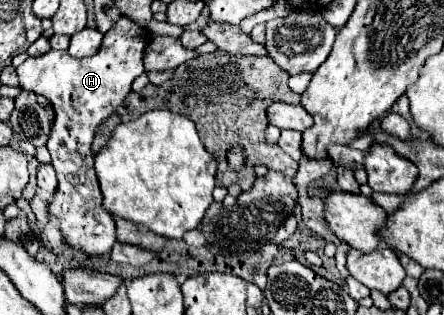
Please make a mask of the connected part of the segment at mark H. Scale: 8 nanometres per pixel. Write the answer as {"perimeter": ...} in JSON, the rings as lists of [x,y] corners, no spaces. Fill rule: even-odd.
{"perimeter":[[[120,16],[120,20],[114,24],[114,28],[110,28],[104,34],[104,40],[102,40],[102,46],[100,46],[98,54],[94,54],[90,58],[76,60],[66,50],[50,50],[42,56],[28,58],[26,62],[22,62],[16,68],[20,86],[24,90],[32,90],[36,94],[46,96],[52,102],[54,112],[56,112],[46,148],[52,156],[52,166],[58,174],[58,188],[54,192],[54,198],[48,202],[46,210],[60,220],[60,232],[62,232],[66,244],[74,246],[74,248],[80,248],[88,256],[104,256],[106,252],[110,252],[110,248],[116,242],[114,218],[106,210],[102,210],[102,194],[100,194],[100,186],[98,186],[96,172],[94,172],[92,140],[96,136],[98,126],[106,118],[110,118],[110,114],[114,114],[114,110],[130,94],[130,86],[132,86],[134,78],[138,78],[144,72],[144,50],[146,50],[146,46],[148,46],[148,30],[142,28],[140,24],[136,24],[134,20],[130,20],[126,16]]]}

